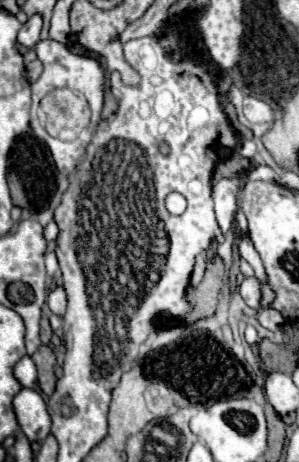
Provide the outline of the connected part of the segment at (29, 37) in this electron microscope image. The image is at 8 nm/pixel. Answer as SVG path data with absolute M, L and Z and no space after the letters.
M32 16L28 18L28 22L22 26L22 30L18 32L18 42L24 48L34 48L40 40L40 28L42 28L42 18L40 16Z

